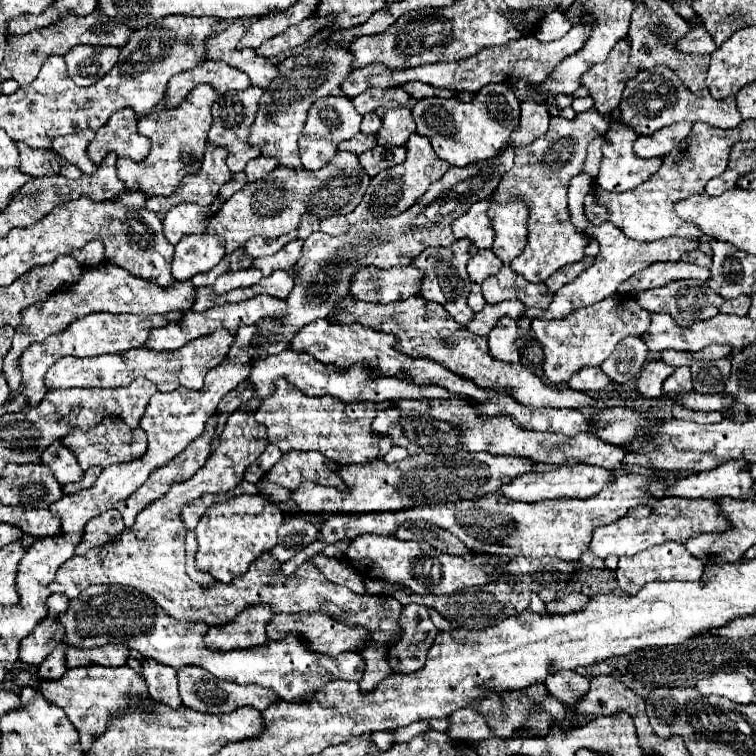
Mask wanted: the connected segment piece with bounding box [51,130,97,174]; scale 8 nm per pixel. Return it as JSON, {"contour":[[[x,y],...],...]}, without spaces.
{"contour":[[[81,130],[69,136],[61,136],[55,138],[51,148],[61,154],[69,164],[75,164],[81,172],[91,174],[93,170],[97,170],[97,166],[93,166],[93,162],[87,156],[87,144],[93,140],[95,132],[93,130]]]}

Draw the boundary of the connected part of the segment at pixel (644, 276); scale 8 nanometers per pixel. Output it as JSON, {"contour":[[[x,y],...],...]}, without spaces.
{"contour":[[[653,262],[645,270],[633,274],[629,280],[625,280],[617,292],[619,294],[633,294],[637,290],[657,288],[665,286],[673,280],[685,280],[685,278],[697,278],[697,280],[709,280],[711,272],[709,268],[689,264],[689,262]]]}

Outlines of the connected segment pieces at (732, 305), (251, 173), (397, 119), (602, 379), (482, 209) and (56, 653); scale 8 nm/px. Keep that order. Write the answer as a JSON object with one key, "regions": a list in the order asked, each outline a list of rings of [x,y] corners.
{"regions":[[[[741,296],[741,298],[735,298],[735,300],[725,300],[719,310],[725,312],[725,314],[745,316],[747,310],[749,310],[749,304],[751,304],[751,298],[749,296]]],[[[259,156],[259,158],[255,158],[255,160],[249,160],[249,162],[247,162],[247,166],[245,166],[245,174],[247,174],[249,184],[253,184],[253,182],[257,182],[257,180],[265,178],[267,174],[271,174],[275,168],[277,168],[277,164],[275,164],[273,160]]],[[[399,106],[383,116],[383,128],[377,132],[379,146],[405,146],[415,132],[409,108]]],[[[585,368],[573,374],[569,388],[579,392],[603,392],[613,384],[613,380],[601,368]]],[[[487,202],[473,204],[461,218],[453,222],[455,238],[469,238],[477,248],[493,246],[493,226],[487,218]]],[[[61,642],[61,644],[57,646],[57,650],[53,650],[53,652],[47,656],[45,662],[41,662],[39,674],[41,674],[41,676],[61,676],[61,674],[65,672],[65,668],[67,668],[67,664],[65,664],[65,652],[67,652],[67,648],[69,648],[69,644]]]]}

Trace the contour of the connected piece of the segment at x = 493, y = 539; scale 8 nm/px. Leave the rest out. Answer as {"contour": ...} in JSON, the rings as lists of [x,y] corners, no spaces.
{"contour":[[[615,474],[605,490],[591,498],[557,498],[557,500],[541,500],[541,502],[513,502],[499,494],[487,494],[485,498],[471,502],[437,502],[437,504],[421,504],[409,510],[397,512],[381,512],[381,514],[331,514],[319,532],[319,538],[309,544],[305,550],[299,550],[291,560],[283,562],[283,574],[293,574],[297,566],[307,562],[311,554],[317,554],[325,548],[325,544],[333,544],[337,540],[353,540],[359,534],[381,534],[389,536],[399,526],[409,522],[425,522],[429,526],[439,526],[453,532],[467,548],[489,554],[503,554],[509,558],[527,556],[527,558],[543,558],[555,556],[561,560],[579,560],[591,542],[591,534],[599,526],[607,526],[621,516],[627,514],[629,508],[653,502],[653,496],[645,494],[645,486],[649,478],[641,474]]]}

